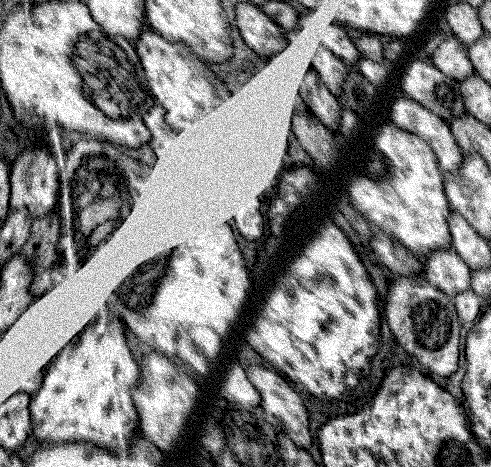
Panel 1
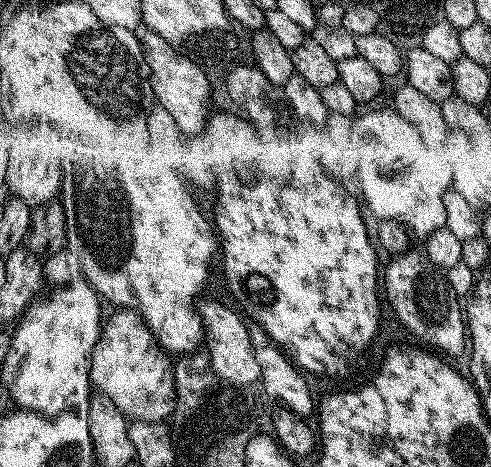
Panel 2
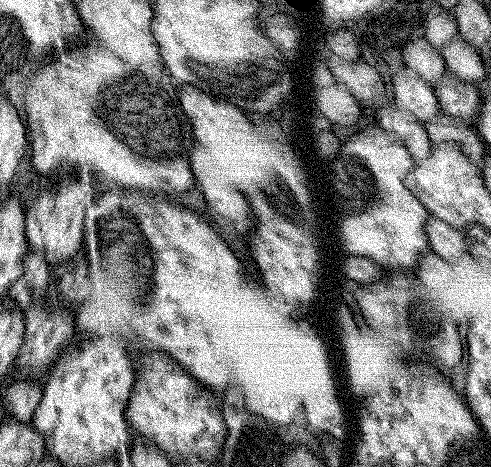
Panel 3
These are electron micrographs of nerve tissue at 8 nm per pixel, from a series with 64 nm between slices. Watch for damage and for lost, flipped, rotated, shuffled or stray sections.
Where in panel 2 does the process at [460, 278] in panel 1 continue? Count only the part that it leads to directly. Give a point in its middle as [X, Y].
[443, 249]

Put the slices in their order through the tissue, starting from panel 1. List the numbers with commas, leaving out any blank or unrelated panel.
1, 2, 3

